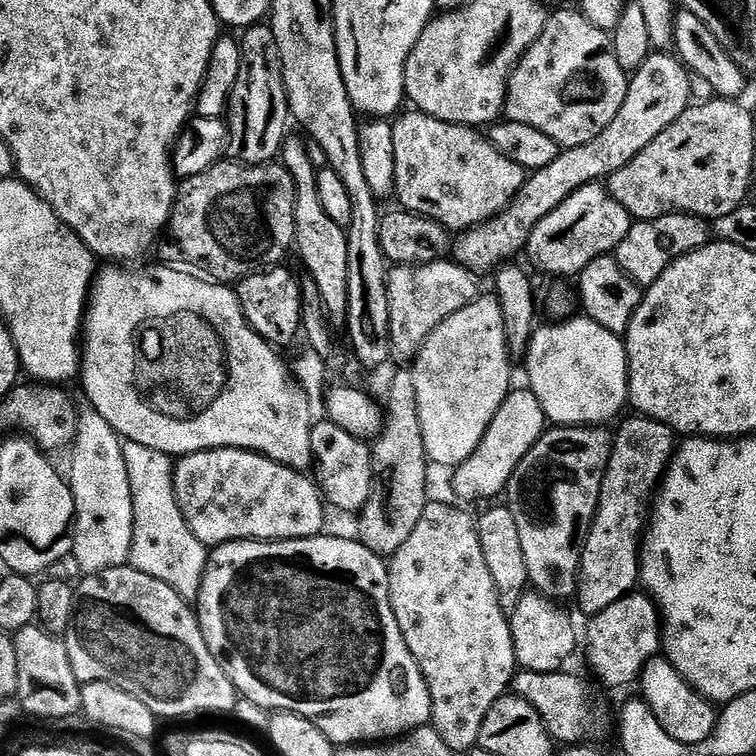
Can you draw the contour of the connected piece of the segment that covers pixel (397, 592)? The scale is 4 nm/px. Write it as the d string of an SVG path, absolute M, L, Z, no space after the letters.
M432 504L420 516L420 521L412 528L412 533L406 535L399 541L397 551L392 556L392 564L386 568L386 604L392 609L394 618L398 622L398 630L410 650L410 654L418 662L418 666L424 675L424 681L428 684L428 694L432 699L432 719L431 727L435 728L440 735L453 749L459 749L459 744L468 736L468 723L472 719L475 721L488 708L498 696L496 683L504 676L504 668L513 667L514 657L512 655L512 629L509 617L500 609L501 597L498 595L495 586L492 585L490 572L484 564L484 556L480 553L480 538L477 529L468 521L468 516L464 512L459 512L456 508L451 508L448 504Z

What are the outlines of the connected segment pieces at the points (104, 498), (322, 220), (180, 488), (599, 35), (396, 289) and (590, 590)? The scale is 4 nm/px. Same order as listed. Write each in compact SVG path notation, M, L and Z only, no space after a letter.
M87 402L75 405L76 434L71 441L72 497L76 514L71 533L72 556L84 574L103 574L128 564L132 536L132 492L121 452L121 437Z
M292 136L282 144L282 163L287 168L292 181L296 183L296 205L294 206L294 252L300 255L300 260L304 263L306 271L312 275L314 291L320 296L324 309L327 312L327 321L333 329L343 329L348 315L348 234L338 222L334 222L324 210L318 198L316 190L317 165L312 165L312 160L308 157L308 152L304 149L304 144L298 137Z
M210 448L175 461L173 498L188 529L205 546L251 540L287 542L321 535L325 501L311 479L292 466L266 459L246 448Z
M580 10L556 12L553 16L551 13L543 37L530 49L533 62L540 68L517 67L511 73L510 83L506 89L507 119L524 123L533 127L536 132L548 135L553 145L564 150L582 146L596 138L618 114L627 96L630 79L629 73L626 74L620 69L620 60L609 51L609 48L609 33L592 25Z
M441 258L434 264L424 264L423 266L396 266L388 274L388 323L387 331L392 332L392 344L396 348L401 348L409 354L417 351L418 345L424 337L429 336L448 316L453 316L455 312L463 308L466 304L471 304L477 299L476 292L477 277L468 269L460 267L455 262L449 262Z
M632 414L629 420L623 420L615 425L616 436L614 432L610 440L594 511L590 516L592 525L588 528L588 541L584 544L584 553L581 551L578 556L580 608L588 618L608 611L635 589L632 587L637 587L638 535L642 528L642 513L650 489L661 477L674 448L674 433L666 425L639 414Z

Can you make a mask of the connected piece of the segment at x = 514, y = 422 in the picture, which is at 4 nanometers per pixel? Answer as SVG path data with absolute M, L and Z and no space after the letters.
M531 389L522 390L516 390L505 398L491 422L487 423L486 435L475 452L455 467L452 488L458 497L464 500L486 500L499 493L501 495L517 462L540 440L547 429L548 420L536 396Z

